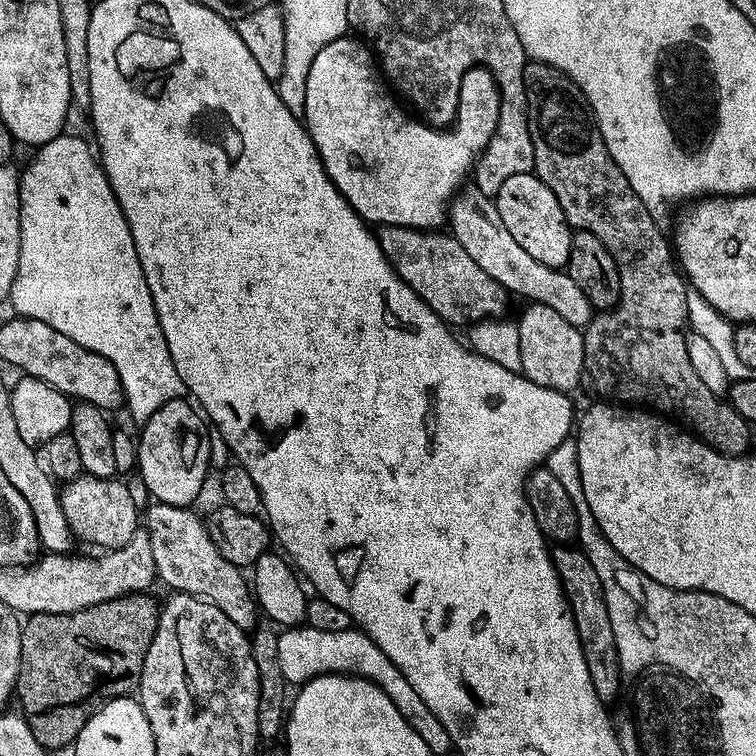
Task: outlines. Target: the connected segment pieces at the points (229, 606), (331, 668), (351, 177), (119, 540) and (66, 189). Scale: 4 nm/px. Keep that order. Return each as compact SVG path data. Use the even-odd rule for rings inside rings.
M157 502L150 503L148 524L150 550L154 550L154 566L159 579L165 580L176 592L197 596L210 602L243 630L256 624L258 605L245 573L221 558L220 553L208 543L205 523L187 507L175 507Z
M288 626L281 636L275 637L276 657L280 675L295 686L303 685L320 677L351 677L368 681L387 697L389 703L400 712L400 716L426 742L433 754L449 751L452 739L446 734L442 722L429 710L422 698L414 694L414 688L406 682L404 675L392 665L373 641L364 632L349 626L342 630L314 630L307 626Z
M345 34L337 38L334 42L330 42L326 46L322 46L322 50L318 50L318 58L314 58L314 66L310 66L310 74L306 78L306 102L304 103L304 113L302 115L302 123L308 129L308 137L312 139L312 145L315 146L317 154L320 155L320 161L324 164L326 174L335 182L336 188L344 197L348 199L348 205L358 213L360 219L372 226L402 226L409 230L434 230L432 228L439 227L438 220L438 196L448 192L451 188L453 180L456 180L456 168L452 168L452 156L456 156L456 152L452 152L452 144L448 144L448 140L444 140L443 135L434 136L431 131L427 131L425 125L420 120L413 118L409 113L404 113L390 97L384 93L385 85L372 77L372 64L374 68L374 56L370 51L367 43L361 42L359 39L353 38L351 35Z
M81 474L67 481L59 493L61 513L69 523L71 535L78 541L85 540L99 550L120 548L138 531L136 524L136 500L120 478L107 480Z
M61 134L31 154L32 161L19 173L20 252L14 257L16 273L10 289L13 313L25 320L46 322L83 348L106 357L118 370L126 412L137 422L145 422L159 407L181 399L186 389L174 370L120 203L112 195L97 153L88 149L82 137Z

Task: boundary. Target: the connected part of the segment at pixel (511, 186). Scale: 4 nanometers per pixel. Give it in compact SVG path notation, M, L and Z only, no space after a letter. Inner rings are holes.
M523 174L513 180L508 180L503 190L499 191L500 197L496 199L500 211L503 213L502 228L508 224L506 231L512 228L510 238L514 242L520 240L518 246L539 263L555 270L565 267L568 259L573 259L573 229L564 217L562 206L558 206L558 198L546 186L543 179L536 174Z

